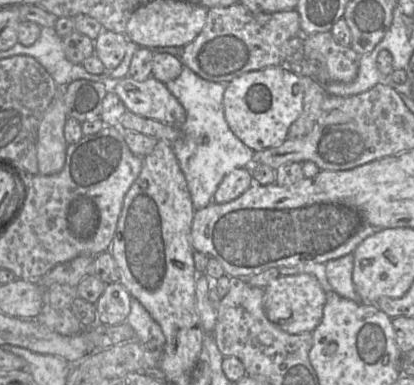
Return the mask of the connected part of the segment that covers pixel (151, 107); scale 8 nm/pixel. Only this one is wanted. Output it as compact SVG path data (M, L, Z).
M126 76L109 83L128 111L151 118L174 127L180 127L186 120L186 111L166 84L153 76L136 81Z

